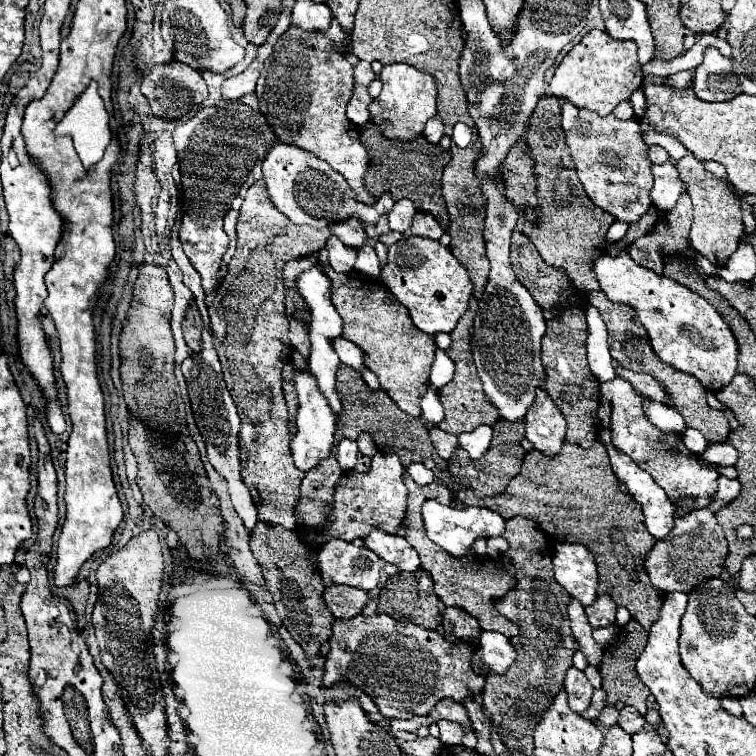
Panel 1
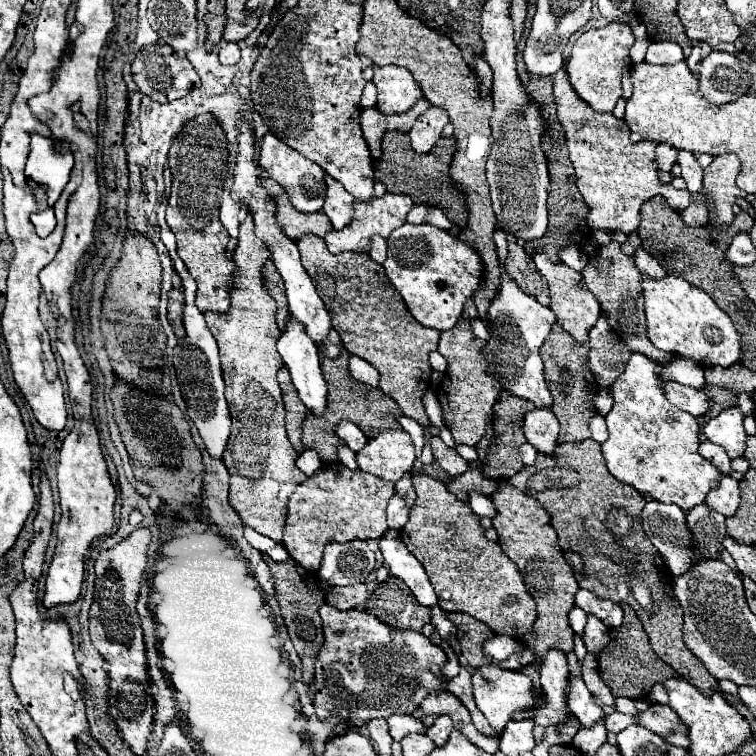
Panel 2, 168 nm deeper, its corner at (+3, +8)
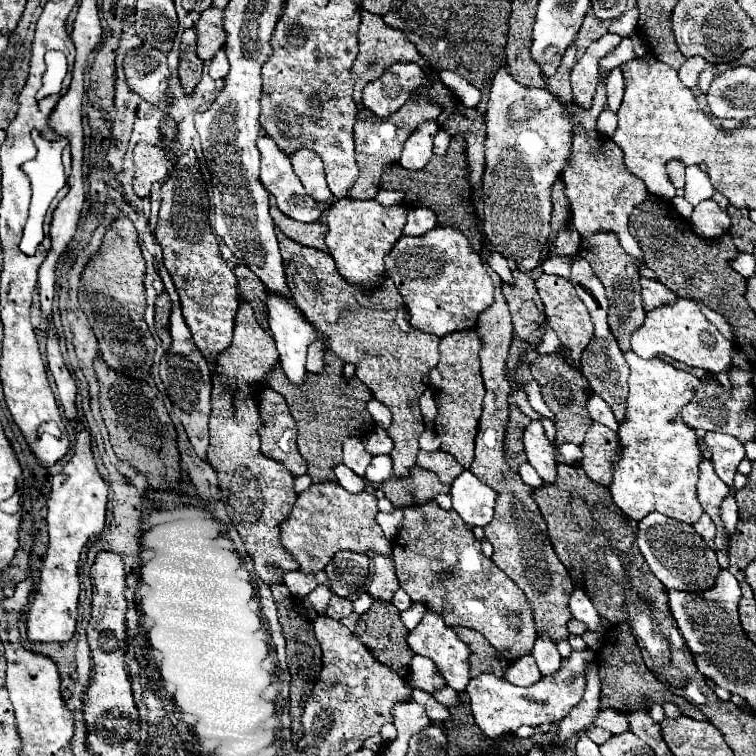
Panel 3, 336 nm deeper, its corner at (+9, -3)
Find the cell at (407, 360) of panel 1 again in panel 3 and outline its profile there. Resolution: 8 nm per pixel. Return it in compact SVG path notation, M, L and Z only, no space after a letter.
M277 230L277 238L295 306L315 324L319 334L327 336L327 348L343 362L353 364L355 376L371 388L375 400L391 410L393 424L387 432L395 442L391 452L393 476L409 476L421 450L417 440L425 428L419 398L429 386L429 370L439 362L439 338L413 330L401 294L389 276L383 276L373 290L357 288L339 276L327 252L301 246L289 240L281 230Z

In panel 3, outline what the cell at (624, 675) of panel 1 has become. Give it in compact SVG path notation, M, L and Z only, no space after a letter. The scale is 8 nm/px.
M627 622L611 626L605 636L603 636L603 646L597 652L597 666L599 666L599 676L601 676L601 710L613 708L619 712L635 712L635 710L649 710L653 704L663 704L663 702L673 702L681 708L685 716L707 720L693 704L685 702L683 698L675 696L661 684L645 666L641 658L641 650L637 646L637 640L631 632L631 626Z

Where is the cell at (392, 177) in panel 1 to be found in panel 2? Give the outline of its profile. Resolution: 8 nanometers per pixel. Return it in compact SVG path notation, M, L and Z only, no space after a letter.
M387 131L383 137L383 155L375 163L375 181L381 181L389 193L405 193L413 199L415 205L433 205L443 209L447 219L455 227L467 225L467 199L457 189L457 185L451 181L449 167L455 155L455 137L443 137L435 143L435 149L431 153L419 155L411 149L409 135L407 133L395 133Z

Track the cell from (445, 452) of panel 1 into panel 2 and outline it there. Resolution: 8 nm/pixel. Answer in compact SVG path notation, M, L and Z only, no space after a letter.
M439 437L431 439L431 451L433 451L435 461L441 465L441 469L447 471L451 477L461 475L469 469L469 463L455 449L447 447Z

